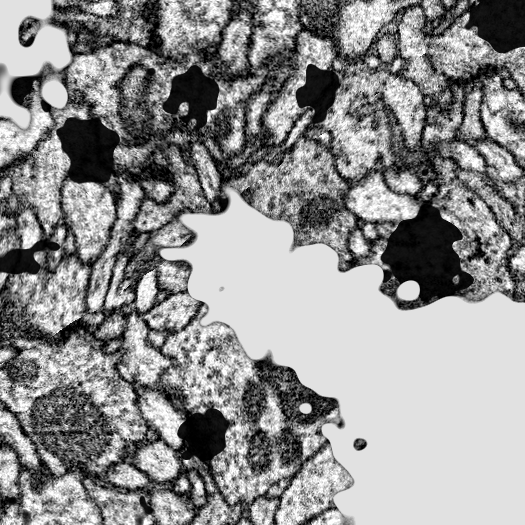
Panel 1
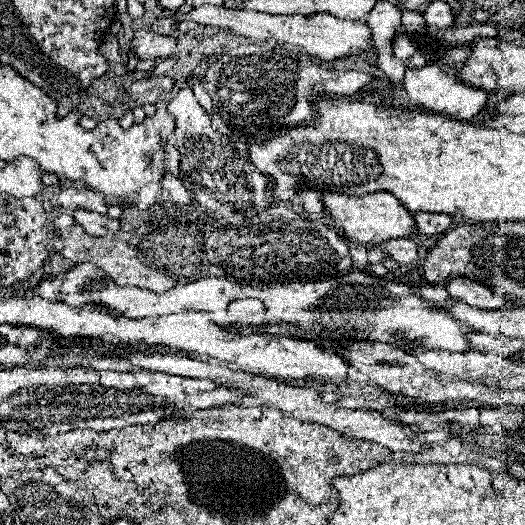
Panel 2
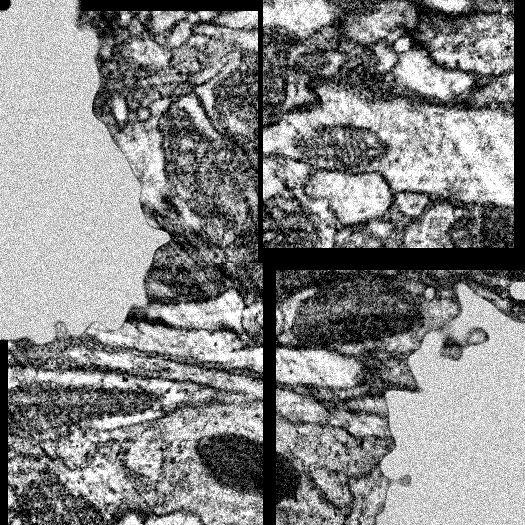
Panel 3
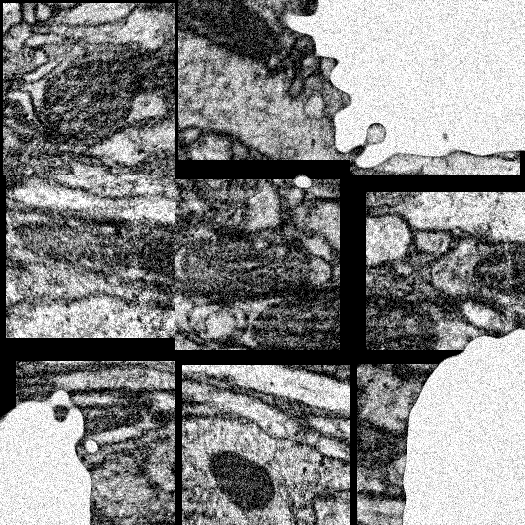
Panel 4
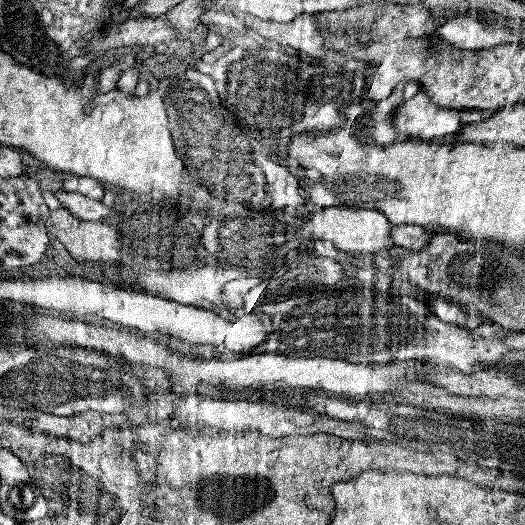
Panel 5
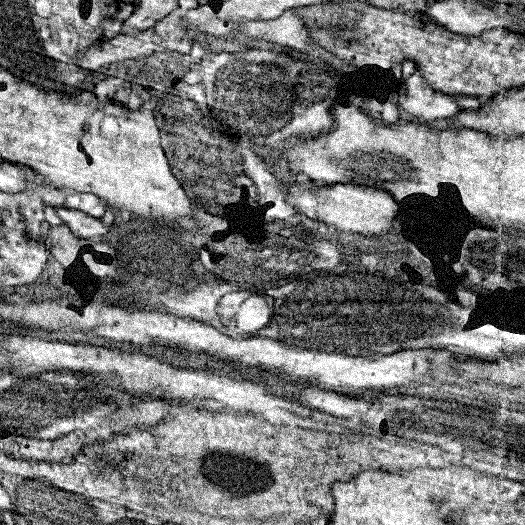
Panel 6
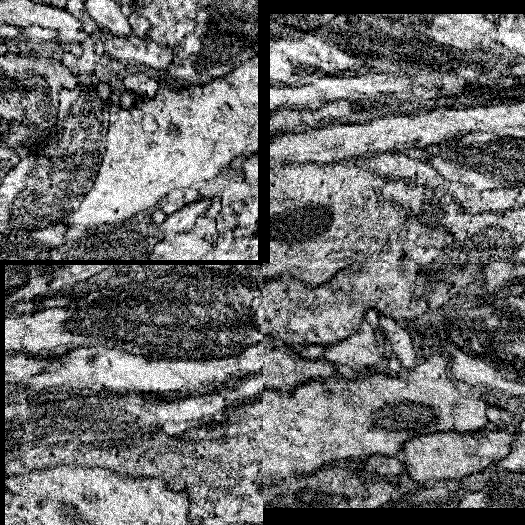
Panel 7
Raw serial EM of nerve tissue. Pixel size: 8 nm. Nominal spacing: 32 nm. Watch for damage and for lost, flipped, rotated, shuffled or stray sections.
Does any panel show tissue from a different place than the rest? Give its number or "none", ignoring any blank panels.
1

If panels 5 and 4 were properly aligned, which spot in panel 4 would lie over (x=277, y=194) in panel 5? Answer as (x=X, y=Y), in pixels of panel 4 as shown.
(x=255, y=217)

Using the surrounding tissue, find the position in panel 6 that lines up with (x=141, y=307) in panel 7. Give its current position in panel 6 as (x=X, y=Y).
(x=386, y=306)

